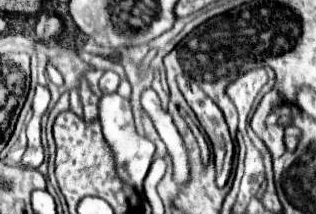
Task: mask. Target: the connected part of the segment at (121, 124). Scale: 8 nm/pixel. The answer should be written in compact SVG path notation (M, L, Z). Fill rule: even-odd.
M118 92L106 94L106 96L100 98L98 108L100 108L98 116L100 116L100 122L102 122L104 138L112 146L112 150L116 152L118 174L122 176L122 180L126 180L130 186L134 186L139 195L142 195L144 178L146 178L148 168L150 168L152 158L154 158L154 144L136 134L134 118L132 118L132 104L130 104L128 98L122 98Z

